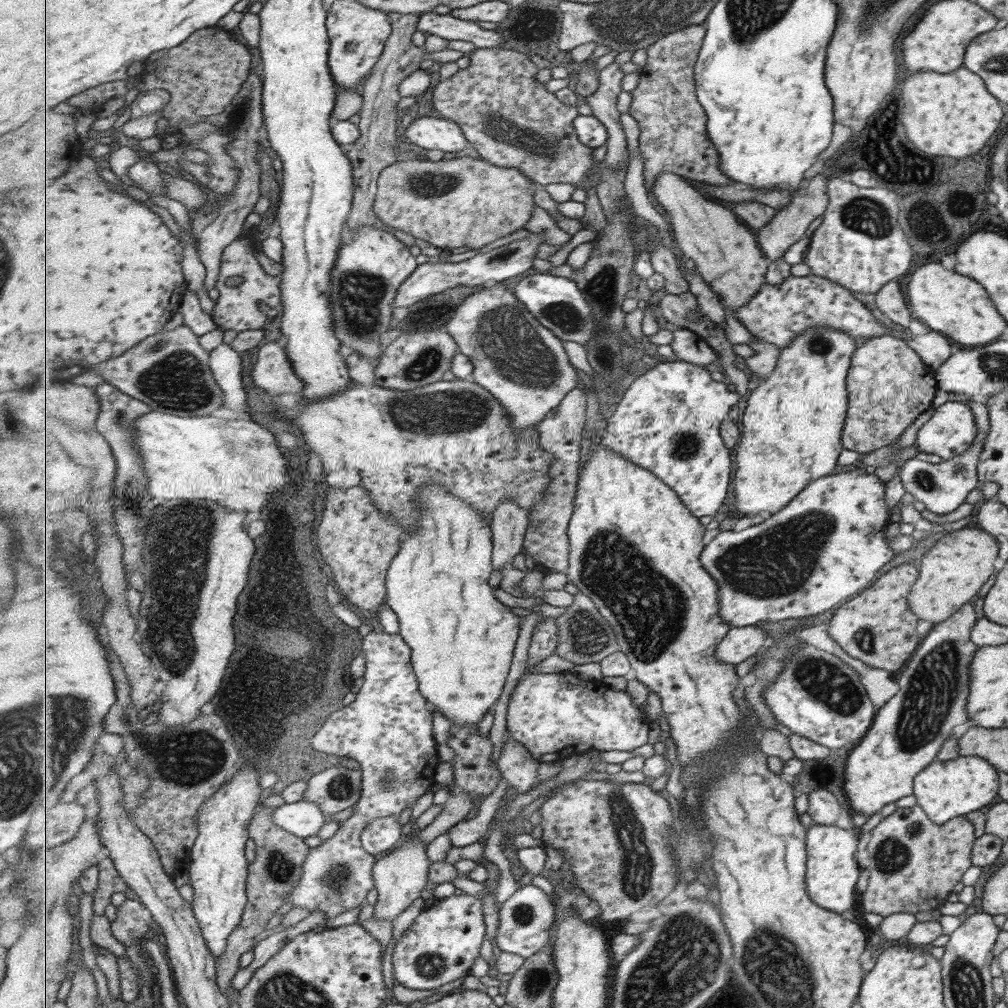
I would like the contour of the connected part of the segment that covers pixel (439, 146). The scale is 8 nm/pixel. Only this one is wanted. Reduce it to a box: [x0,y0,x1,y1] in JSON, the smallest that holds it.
[404,117,471,152]

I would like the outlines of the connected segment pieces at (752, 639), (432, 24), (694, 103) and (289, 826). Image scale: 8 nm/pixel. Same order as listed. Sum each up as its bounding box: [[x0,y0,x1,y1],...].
[[716,626,767,664],[418,14,504,48],[628,24,733,240],[272,800,329,837]]

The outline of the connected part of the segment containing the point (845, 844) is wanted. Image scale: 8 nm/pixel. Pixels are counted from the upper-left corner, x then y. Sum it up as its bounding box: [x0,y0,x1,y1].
[807,824,859,913]

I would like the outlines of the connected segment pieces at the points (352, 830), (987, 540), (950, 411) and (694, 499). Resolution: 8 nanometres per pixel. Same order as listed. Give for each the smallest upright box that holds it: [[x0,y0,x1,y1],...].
[[287,631,439,918],[906,527,999,625],[915,400,977,460],[603,361,744,516]]

